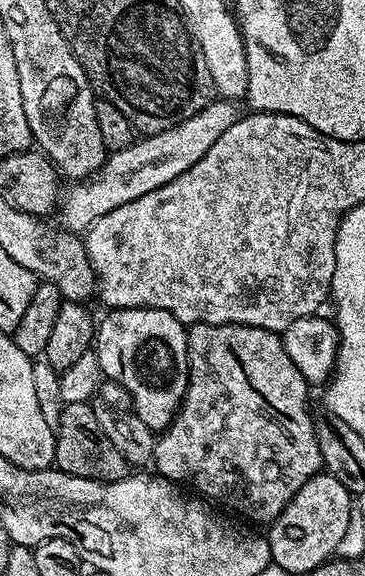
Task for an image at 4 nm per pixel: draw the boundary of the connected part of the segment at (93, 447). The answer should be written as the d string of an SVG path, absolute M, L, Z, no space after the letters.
M89 403L67 404L60 413L60 421L56 431L55 469L66 472L70 476L89 478L95 482L120 482L128 477L130 467L122 452L110 444L106 432L96 419L96 411Z

